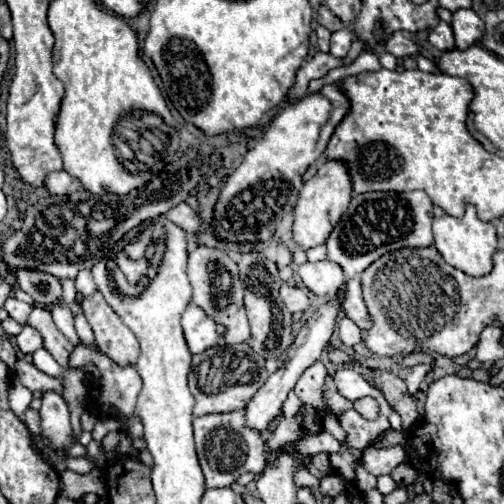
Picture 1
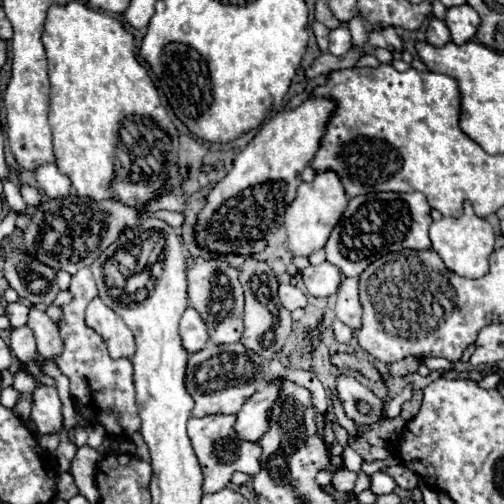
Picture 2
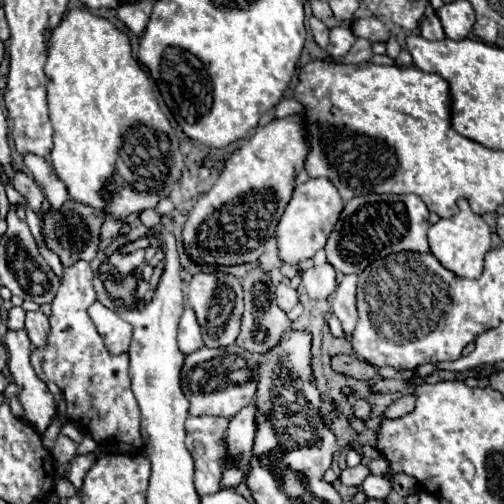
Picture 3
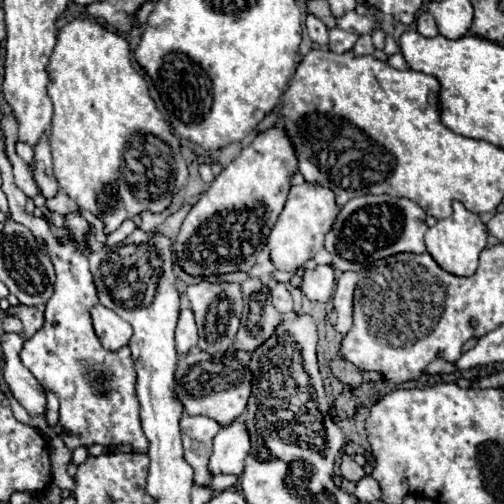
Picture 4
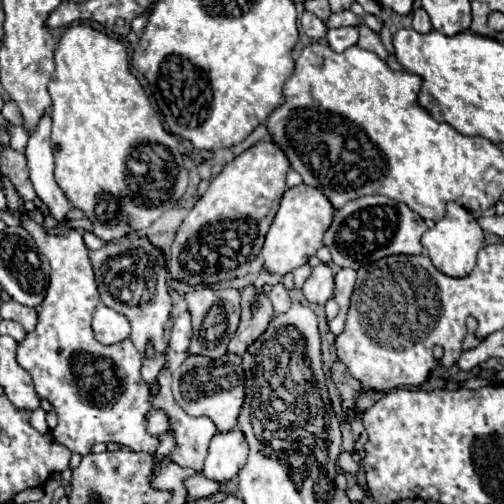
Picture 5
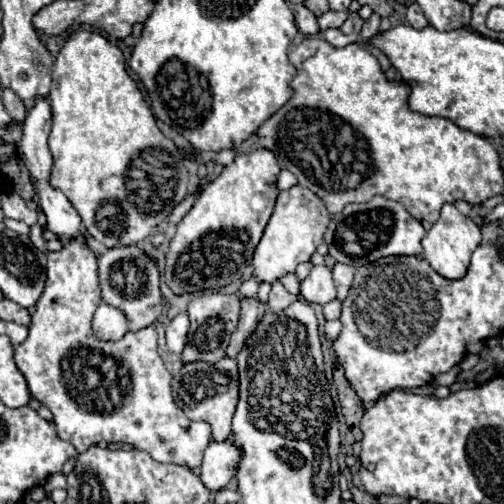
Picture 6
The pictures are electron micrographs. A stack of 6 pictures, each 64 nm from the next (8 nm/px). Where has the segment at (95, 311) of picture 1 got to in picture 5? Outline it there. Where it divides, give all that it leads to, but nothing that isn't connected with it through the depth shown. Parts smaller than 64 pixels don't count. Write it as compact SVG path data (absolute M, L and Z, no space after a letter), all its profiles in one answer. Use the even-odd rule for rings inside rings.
M100 304L94 312L92 330L96 334L96 340L102 344L116 344L130 336L130 324L128 324L126 316L118 314L116 310L112 310L104 304Z

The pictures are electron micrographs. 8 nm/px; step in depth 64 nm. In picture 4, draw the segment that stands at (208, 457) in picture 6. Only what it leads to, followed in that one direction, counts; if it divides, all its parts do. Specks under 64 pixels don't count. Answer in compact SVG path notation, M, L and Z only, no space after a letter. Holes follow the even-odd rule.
M236 420L228 428L222 428L214 438L214 452L208 462L208 472L216 474L234 474L240 476L244 470L244 460L250 452L248 432L244 420Z

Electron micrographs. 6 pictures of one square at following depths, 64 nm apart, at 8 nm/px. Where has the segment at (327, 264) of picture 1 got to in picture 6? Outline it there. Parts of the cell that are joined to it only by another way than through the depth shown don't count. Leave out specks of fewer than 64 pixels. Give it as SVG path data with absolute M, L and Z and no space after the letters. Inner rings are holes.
M314 266L306 280L302 280L302 298L310 304L324 306L336 298L336 286L332 282L332 272L328 266Z

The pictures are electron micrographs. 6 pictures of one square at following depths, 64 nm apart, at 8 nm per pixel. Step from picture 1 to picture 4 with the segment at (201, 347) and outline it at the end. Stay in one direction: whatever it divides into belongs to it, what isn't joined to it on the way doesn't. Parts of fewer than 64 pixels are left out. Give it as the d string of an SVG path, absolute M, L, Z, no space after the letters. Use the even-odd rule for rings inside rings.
M184 308L176 324L176 350L180 354L186 354L190 348L196 346L196 340L198 340L198 332L196 332L192 310Z

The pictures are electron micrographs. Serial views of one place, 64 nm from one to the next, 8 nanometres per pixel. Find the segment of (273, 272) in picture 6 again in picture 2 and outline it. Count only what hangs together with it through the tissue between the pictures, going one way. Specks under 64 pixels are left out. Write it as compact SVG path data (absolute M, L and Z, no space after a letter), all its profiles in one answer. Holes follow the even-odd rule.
M334 172L316 174L312 182L302 182L298 186L294 202L286 208L284 214L284 228L286 228L286 244L292 256L310 256L312 252L320 250L336 222L340 220L348 198L344 196L344 188L340 188L340 178Z

